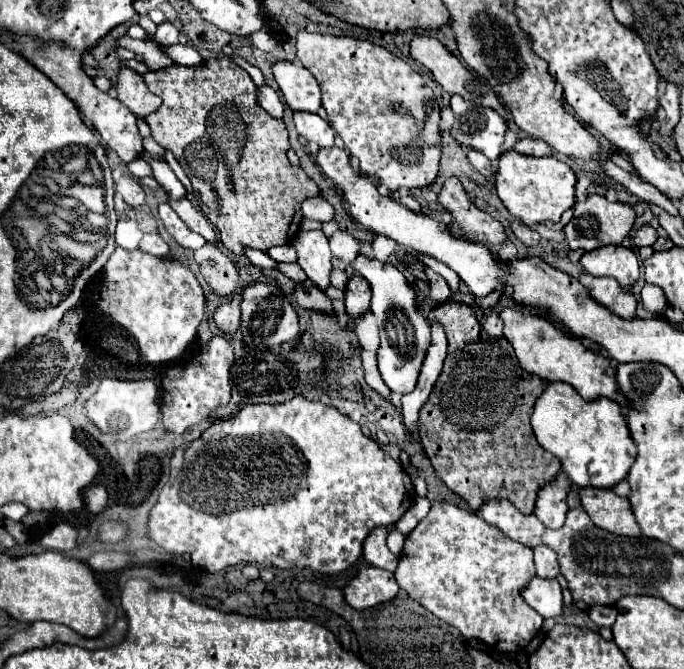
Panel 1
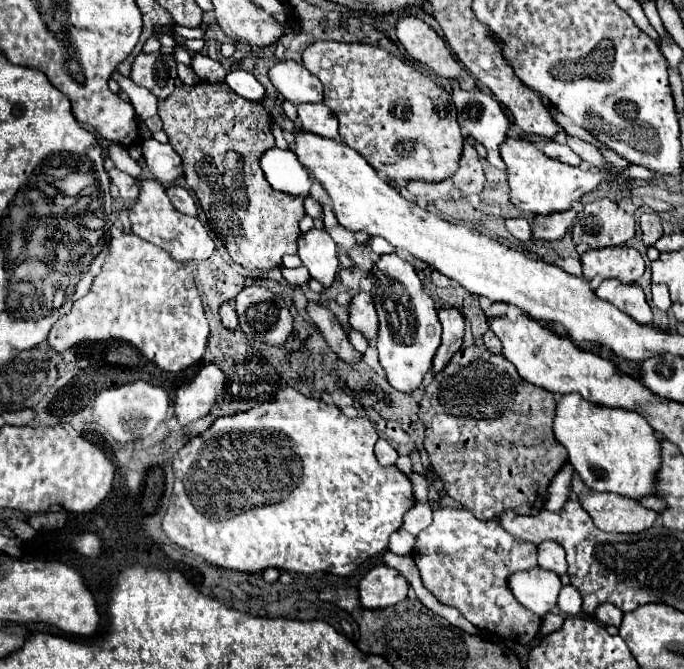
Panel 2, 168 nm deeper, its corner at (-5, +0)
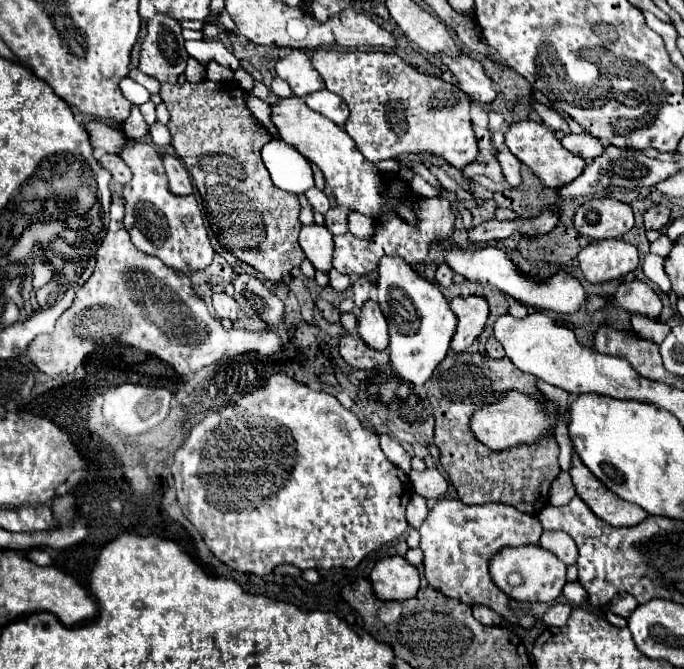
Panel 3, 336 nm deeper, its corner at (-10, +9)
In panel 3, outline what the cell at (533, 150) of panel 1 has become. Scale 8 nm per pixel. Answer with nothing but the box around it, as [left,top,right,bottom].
[562,132,606,162]

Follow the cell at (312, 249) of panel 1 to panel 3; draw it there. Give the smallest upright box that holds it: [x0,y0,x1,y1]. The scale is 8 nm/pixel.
[298,226,334,272]

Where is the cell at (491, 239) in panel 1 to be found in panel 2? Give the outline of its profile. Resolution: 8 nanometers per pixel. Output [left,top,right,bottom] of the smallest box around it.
[451,141,483,195]

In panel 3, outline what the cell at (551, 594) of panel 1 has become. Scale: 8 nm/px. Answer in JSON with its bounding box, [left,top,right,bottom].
[488,544,566,602]

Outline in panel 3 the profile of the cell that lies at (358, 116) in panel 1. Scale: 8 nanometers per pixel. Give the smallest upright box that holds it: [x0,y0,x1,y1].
[312,50,478,168]

